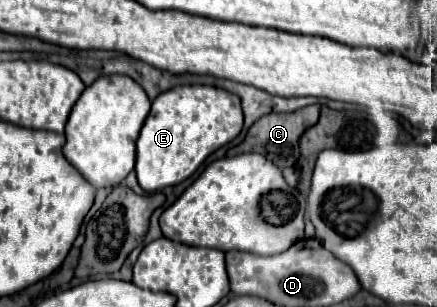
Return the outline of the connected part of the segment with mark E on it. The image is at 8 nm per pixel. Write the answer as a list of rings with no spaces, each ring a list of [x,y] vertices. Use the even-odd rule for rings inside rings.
[[[175,86],[161,92],[137,140],[137,180],[145,192],[155,192],[189,178],[217,148],[231,142],[243,128],[239,96],[213,86]]]

